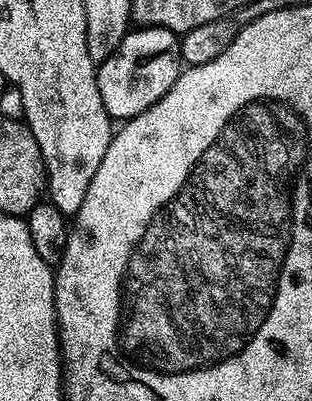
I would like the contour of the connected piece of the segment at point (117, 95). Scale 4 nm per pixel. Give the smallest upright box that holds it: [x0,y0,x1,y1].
[97,27,184,122]

